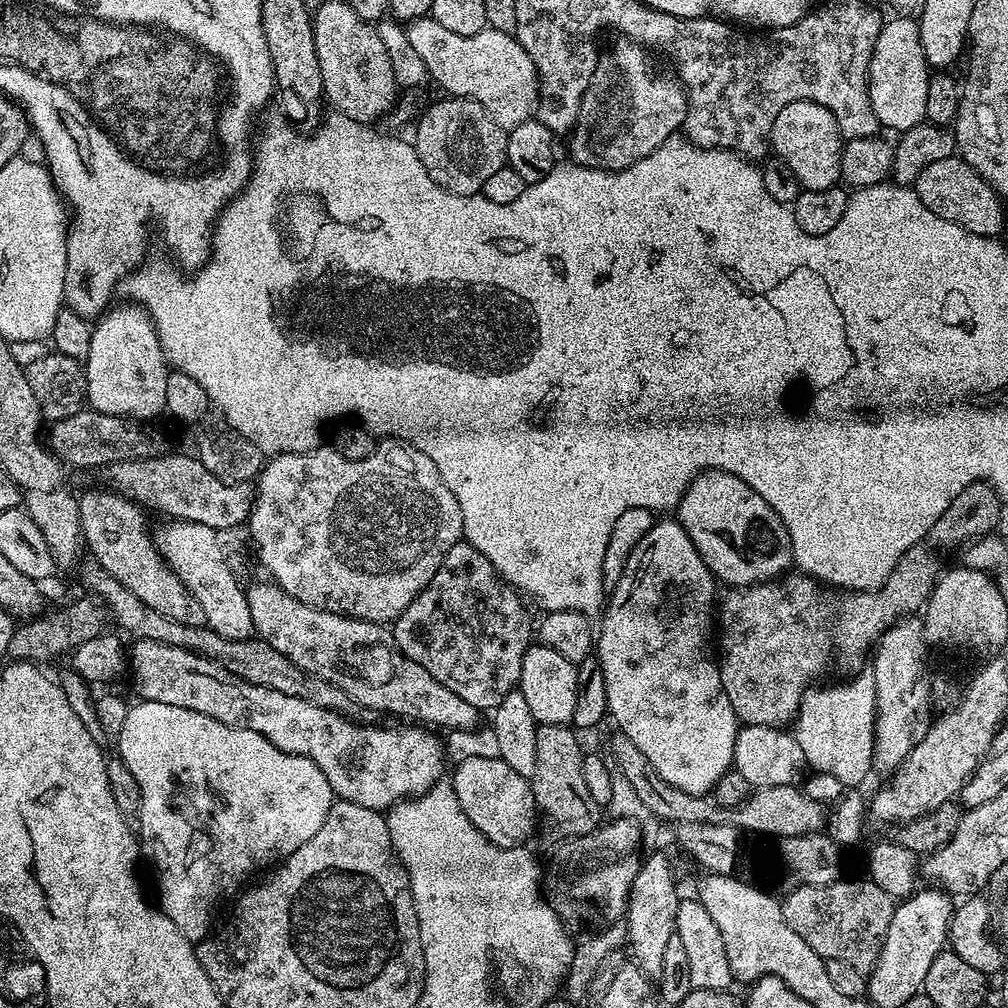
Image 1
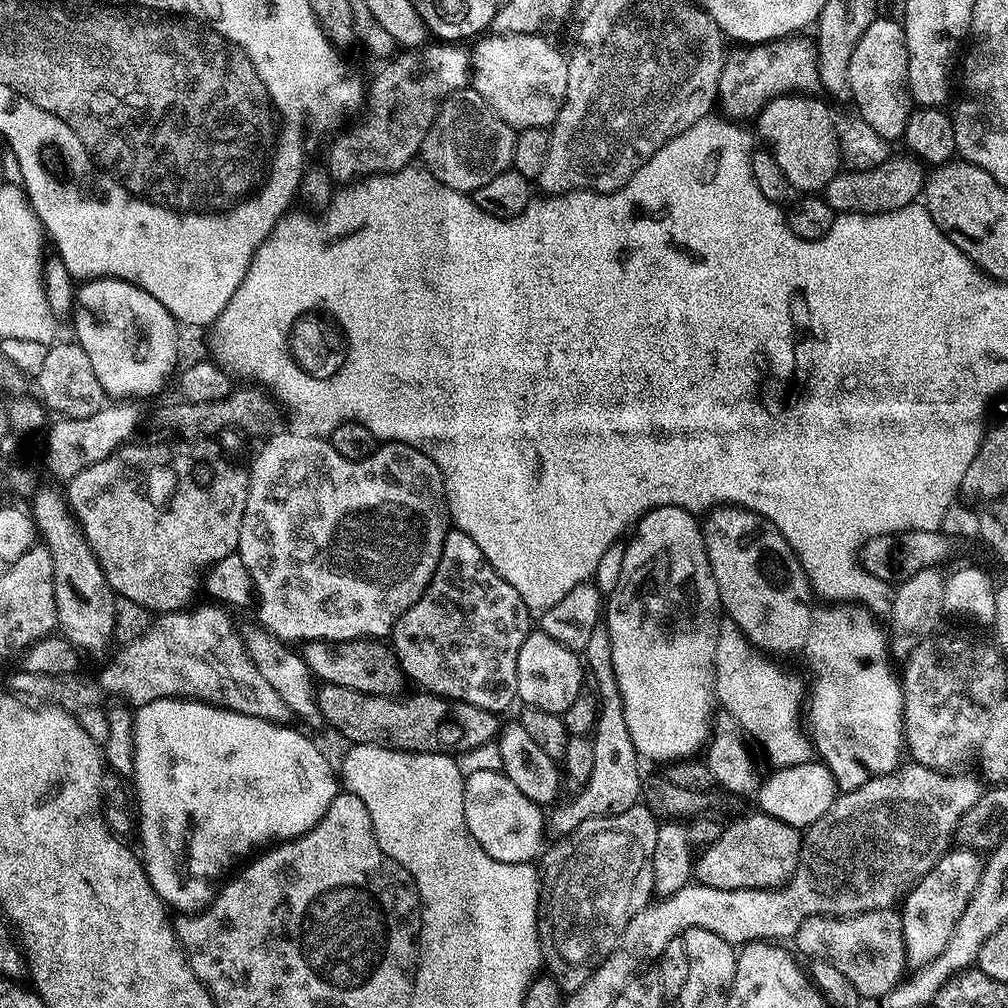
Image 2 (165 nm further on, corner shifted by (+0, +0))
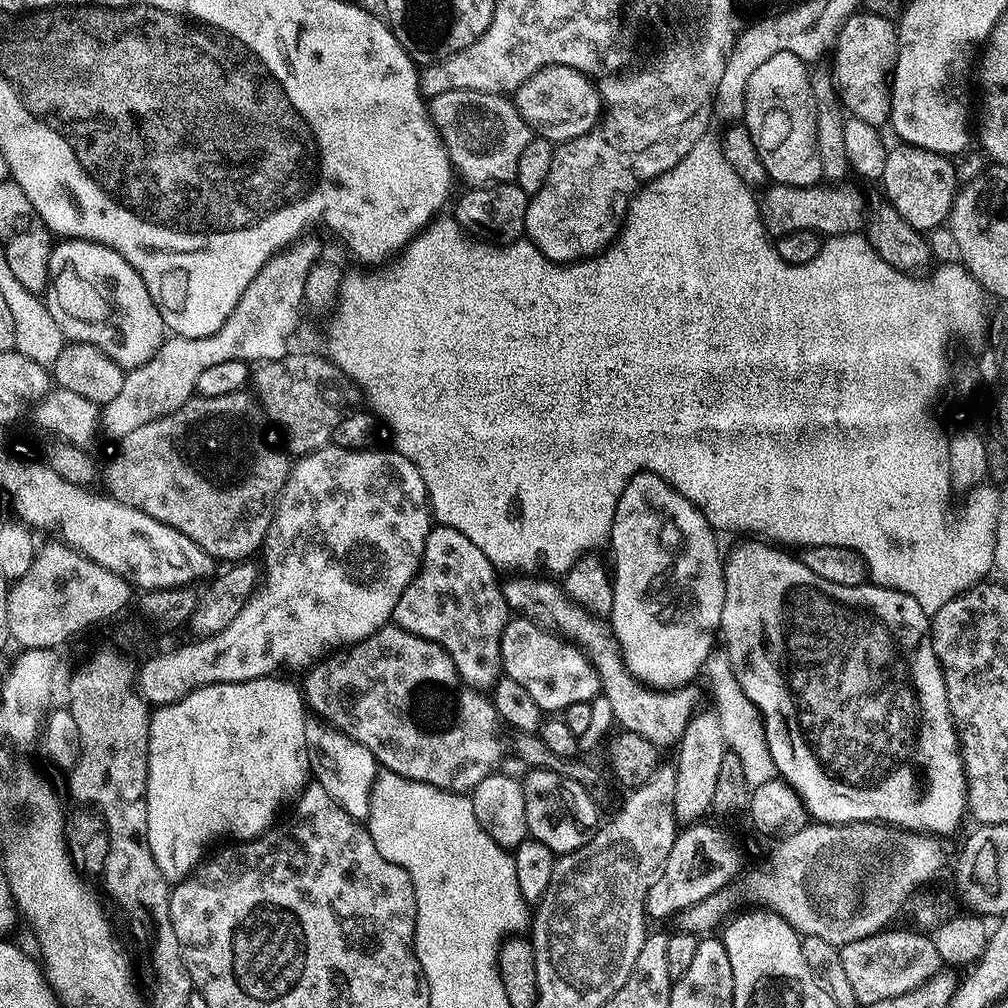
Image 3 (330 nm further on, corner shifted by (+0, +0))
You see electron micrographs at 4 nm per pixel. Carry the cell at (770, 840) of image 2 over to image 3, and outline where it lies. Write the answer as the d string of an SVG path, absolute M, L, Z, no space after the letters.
M701 822L696 825L689 825L681 829L675 838L674 846L663 864L663 870L655 880L650 892L647 894L645 913L652 919L666 918L678 914L691 905L696 905L702 898L709 897L717 890L729 887L734 881L734 876L740 868L740 850L735 840L724 830L714 828L709 822Z

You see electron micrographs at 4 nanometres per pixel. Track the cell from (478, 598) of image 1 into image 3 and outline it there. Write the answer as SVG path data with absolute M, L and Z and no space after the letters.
M436 524L428 532L424 543L424 557L420 559L420 569L415 578L402 590L402 598L398 598L398 606L394 606L392 620L402 630L410 634L418 634L446 650L458 670L461 681L467 687L477 690L495 688L497 680L502 676L502 634L510 619L510 609L502 580L498 577L498 569L466 538L466 534L458 534L445 524Z

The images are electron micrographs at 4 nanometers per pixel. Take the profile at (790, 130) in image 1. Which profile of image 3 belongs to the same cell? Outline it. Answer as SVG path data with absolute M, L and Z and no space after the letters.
M792 52L769 58L746 82L742 124L750 130L772 184L810 186L821 183L824 171L816 141L816 103L810 68L805 61Z

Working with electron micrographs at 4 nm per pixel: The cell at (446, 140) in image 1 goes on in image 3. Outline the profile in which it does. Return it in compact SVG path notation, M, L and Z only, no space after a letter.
M450 90L446 94L438 94L431 97L430 100L430 119L436 126L437 132L440 133L440 141L444 143L444 149L448 151L448 157L452 163L455 175L460 176L465 180L465 185L468 186L483 186L485 184L498 184L501 182L515 181L516 171L518 170L518 158L522 155L522 150L526 147L526 142L530 142L534 135L528 123L520 117L520 111L515 106L515 103L507 95L499 96L498 94L486 94L478 90Z

